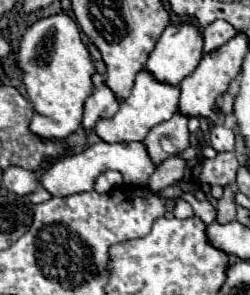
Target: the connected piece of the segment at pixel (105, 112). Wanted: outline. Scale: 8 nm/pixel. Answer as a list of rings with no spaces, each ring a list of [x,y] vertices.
[[[103,83],[99,89],[95,89],[87,101],[85,101],[85,113],[83,113],[83,127],[85,129],[93,129],[95,123],[99,119],[107,119],[113,117],[119,109],[119,99],[115,97],[115,93],[111,93],[111,89]]]

